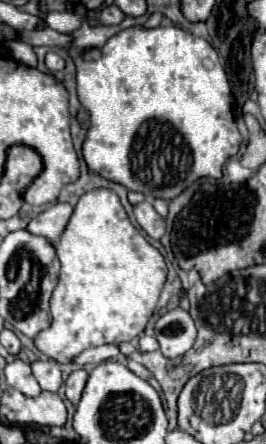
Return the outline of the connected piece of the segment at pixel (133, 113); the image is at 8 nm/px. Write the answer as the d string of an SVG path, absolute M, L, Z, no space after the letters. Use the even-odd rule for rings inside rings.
M159 25L153 29L145 29L145 27L129 27L119 31L117 35L113 35L105 45L103 45L103 55L99 61L85 61L81 57L81 51L77 47L67 47L67 53L71 55L71 59L75 61L77 67L77 95L81 105L89 111L91 115L91 127L87 131L87 139L83 143L83 157L89 165L91 171L97 171L101 177L107 177L111 181L117 181L121 185L125 185L129 191L139 191L143 195L147 195L149 199L173 199L177 197L185 187L189 187L189 183L193 183L199 177L221 177L221 169L223 163L233 157L239 147L241 147L241 135L237 131L235 119L233 119L233 95L231 95L231 87L227 81L227 75L219 63L217 51L205 41L199 39L187 31L183 31L181 27L175 25Z

